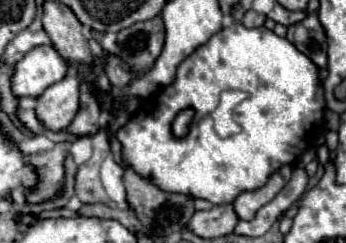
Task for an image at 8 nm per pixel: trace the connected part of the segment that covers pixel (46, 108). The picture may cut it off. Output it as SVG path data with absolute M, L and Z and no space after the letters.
M68 75L62 81L50 85L38 97L36 117L46 129L62 131L70 125L80 105L78 87L80 87L80 79L76 75Z

